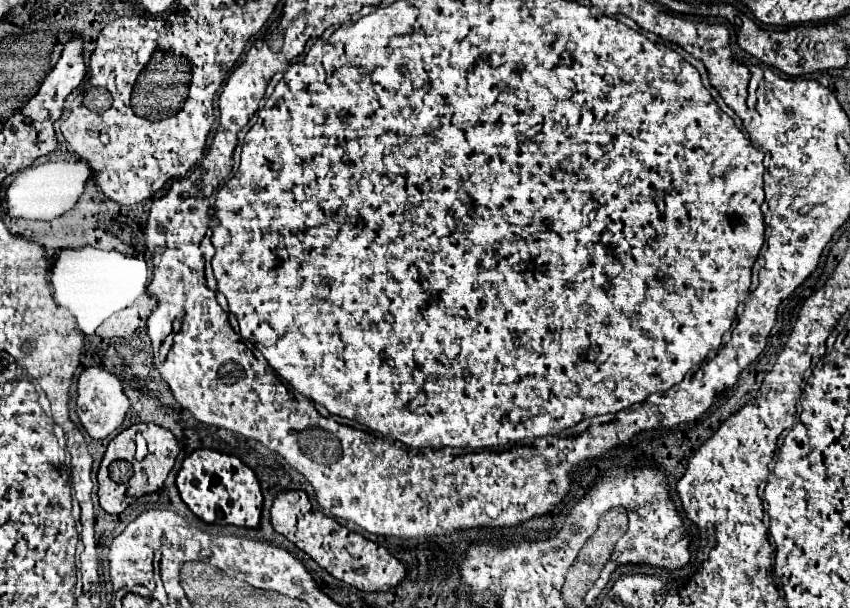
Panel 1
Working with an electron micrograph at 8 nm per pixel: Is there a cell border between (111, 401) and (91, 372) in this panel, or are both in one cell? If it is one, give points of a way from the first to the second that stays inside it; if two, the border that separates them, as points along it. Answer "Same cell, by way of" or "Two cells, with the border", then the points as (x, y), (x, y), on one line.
Same cell, by way of (105, 387)

